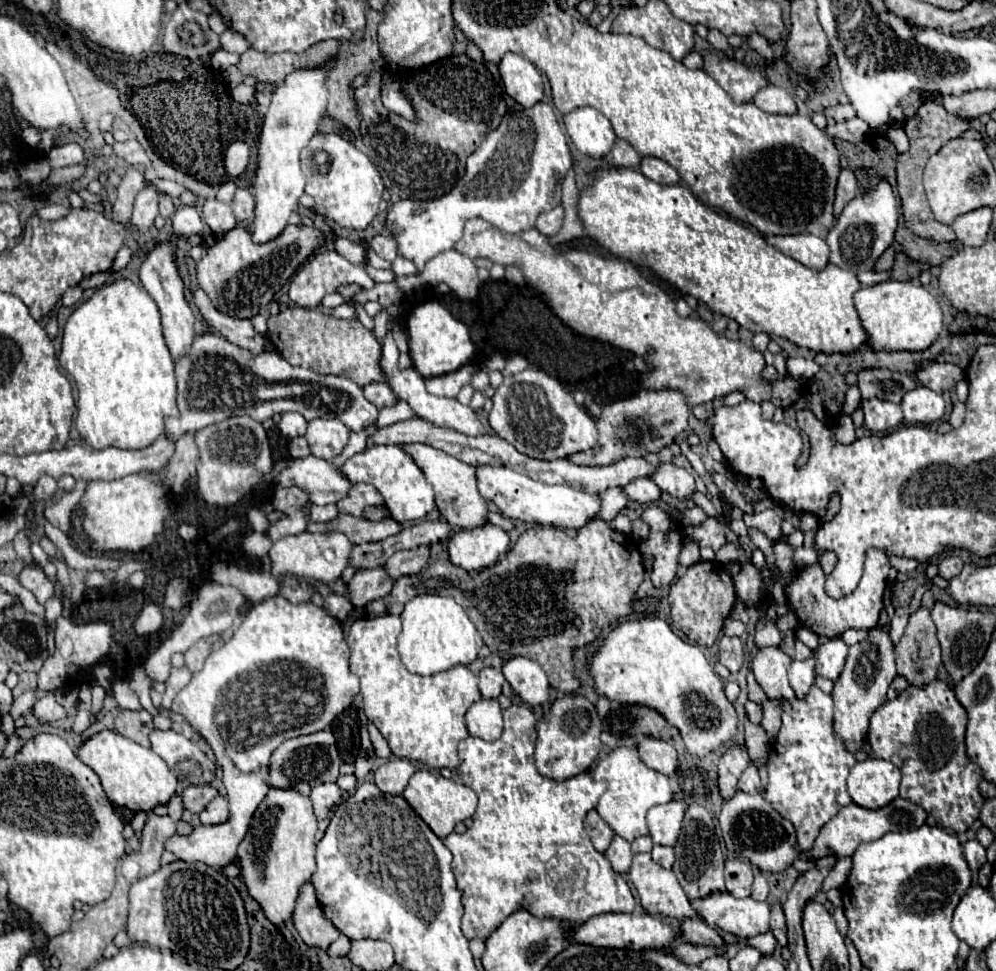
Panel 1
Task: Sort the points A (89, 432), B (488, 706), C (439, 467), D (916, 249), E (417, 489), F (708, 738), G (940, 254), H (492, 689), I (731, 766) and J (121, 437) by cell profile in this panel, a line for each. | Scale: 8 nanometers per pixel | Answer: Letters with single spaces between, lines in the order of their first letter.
A J
B
C
D G
E
F
H
I

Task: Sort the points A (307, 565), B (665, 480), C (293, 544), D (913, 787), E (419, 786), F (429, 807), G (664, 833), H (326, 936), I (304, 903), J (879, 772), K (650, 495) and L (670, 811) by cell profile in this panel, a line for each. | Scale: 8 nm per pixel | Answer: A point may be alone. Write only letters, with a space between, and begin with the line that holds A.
A C
B
D
E F
G L
H I
J
K

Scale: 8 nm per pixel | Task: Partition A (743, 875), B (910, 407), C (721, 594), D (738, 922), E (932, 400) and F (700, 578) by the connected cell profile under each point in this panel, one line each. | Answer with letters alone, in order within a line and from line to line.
A
B E
C F
D

